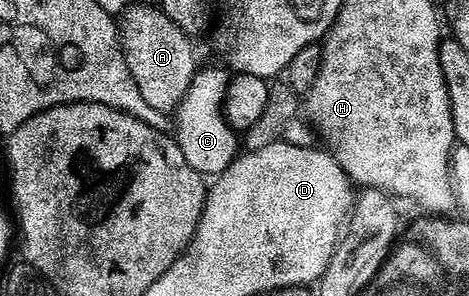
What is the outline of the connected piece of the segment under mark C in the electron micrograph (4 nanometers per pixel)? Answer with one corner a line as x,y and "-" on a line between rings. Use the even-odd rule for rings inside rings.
201,67
194,74
188,92
176,108
178,134
175,133
175,141
184,152
189,166
210,178
216,178
228,169
240,150
237,131
225,117
226,90
230,76
225,69
222,70

